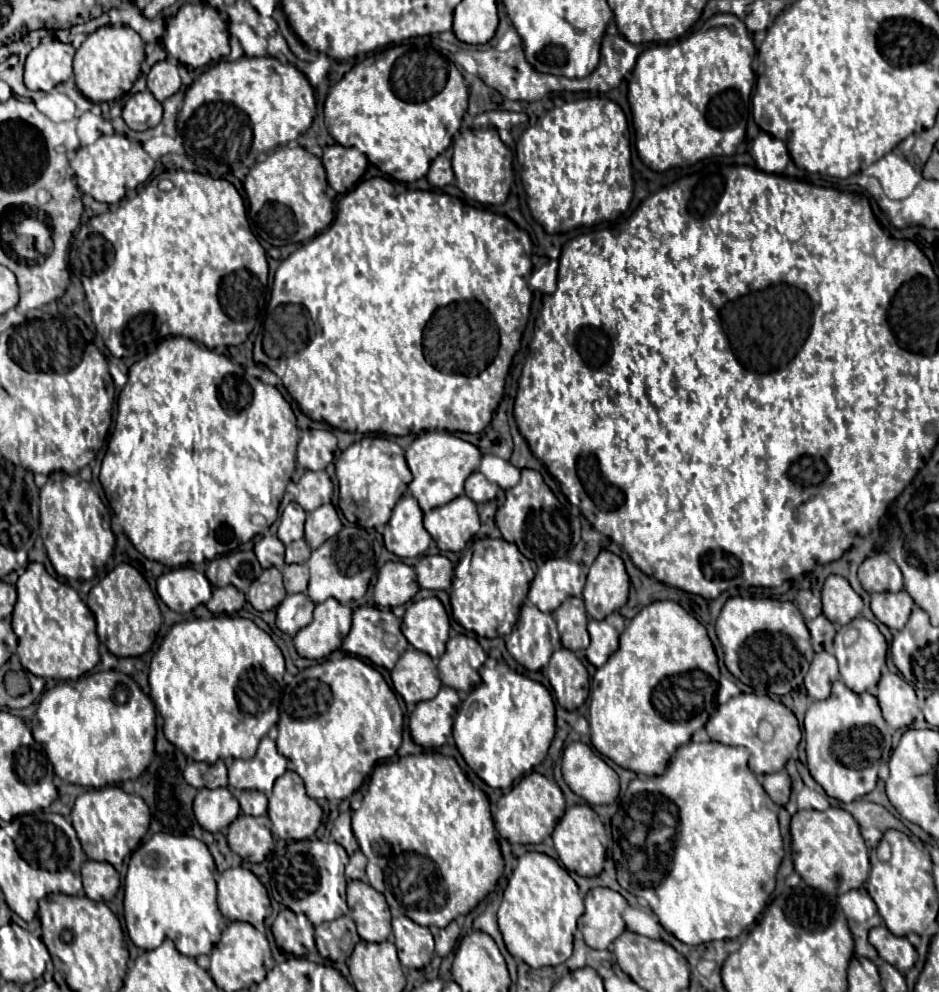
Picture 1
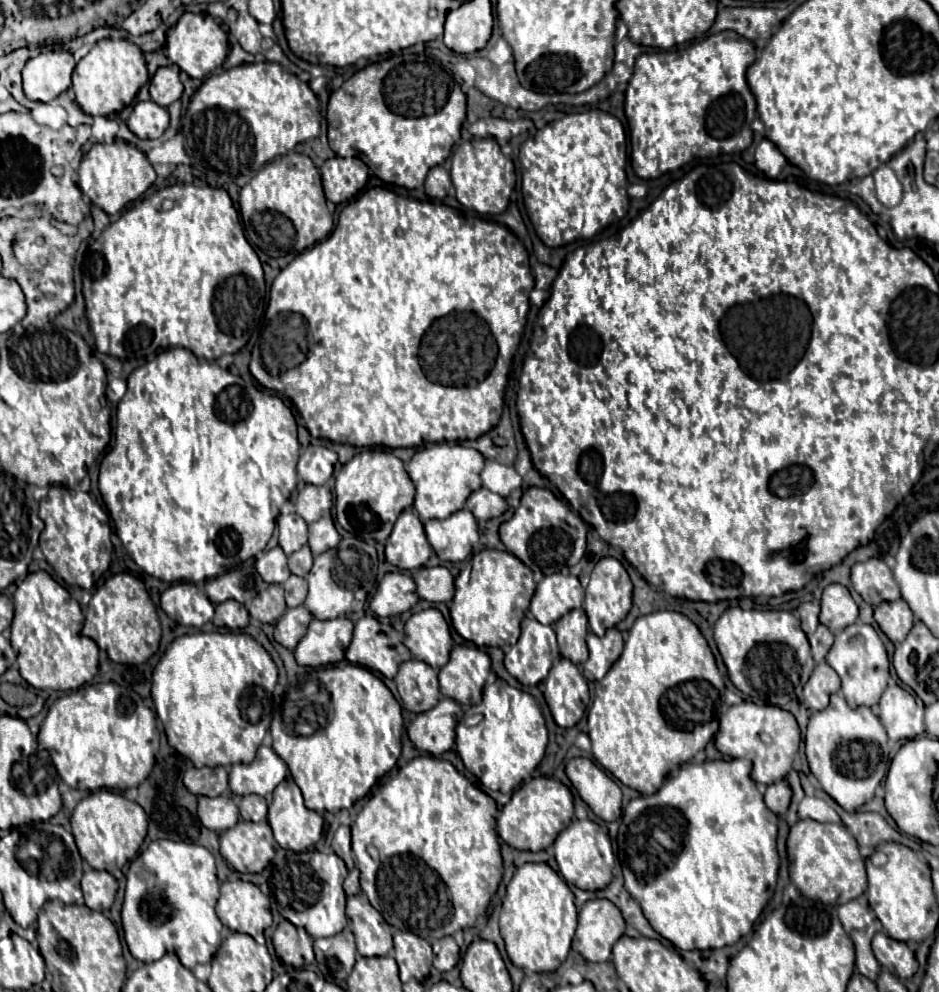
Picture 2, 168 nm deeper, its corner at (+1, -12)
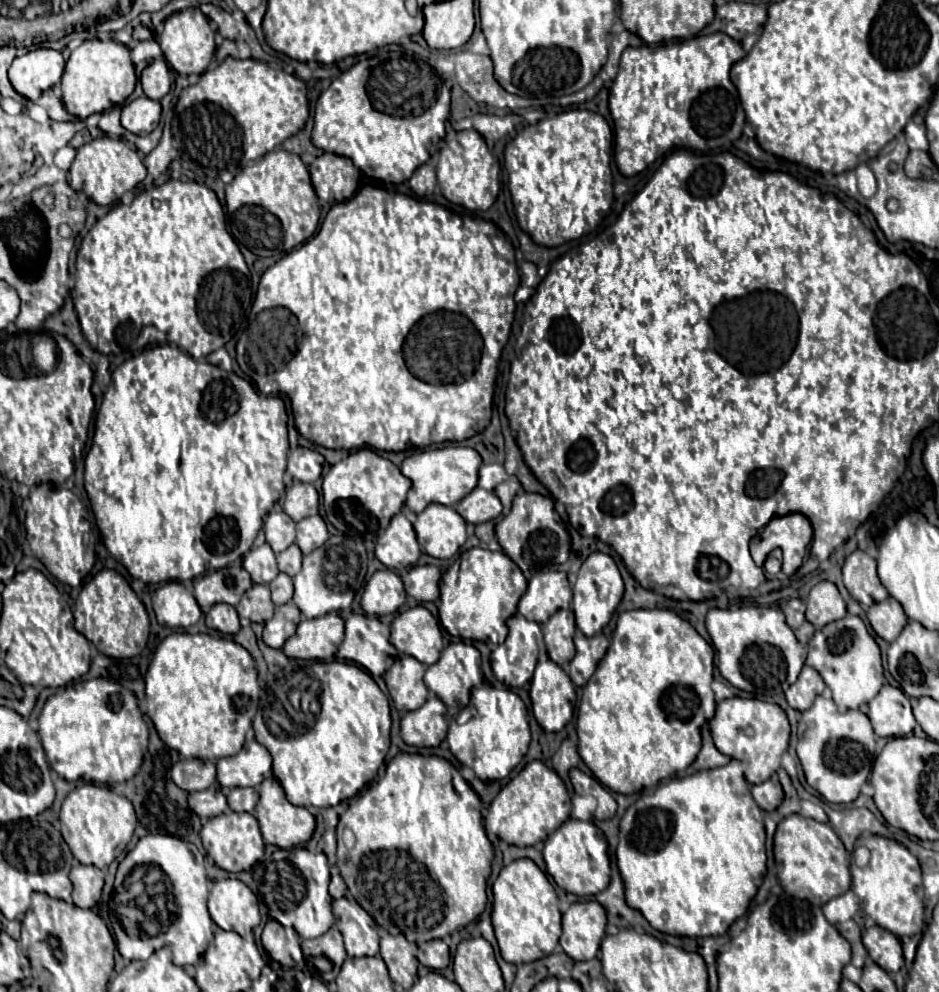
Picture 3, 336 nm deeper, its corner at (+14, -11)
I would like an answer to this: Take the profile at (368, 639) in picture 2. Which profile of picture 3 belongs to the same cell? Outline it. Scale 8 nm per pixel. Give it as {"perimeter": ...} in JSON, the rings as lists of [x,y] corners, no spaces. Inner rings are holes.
{"perimeter":[[[352,614],[346,620],[346,638],[338,648],[338,658],[366,668],[372,676],[382,676],[398,658],[390,644],[390,627],[377,617]]]}

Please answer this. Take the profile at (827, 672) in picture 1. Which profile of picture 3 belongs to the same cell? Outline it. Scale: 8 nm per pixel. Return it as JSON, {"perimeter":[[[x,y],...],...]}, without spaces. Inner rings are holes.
{"perimeter":[[[804,666],[798,680],[786,690],[786,700],[794,710],[808,710],[818,694],[826,688],[824,680],[812,666]]]}

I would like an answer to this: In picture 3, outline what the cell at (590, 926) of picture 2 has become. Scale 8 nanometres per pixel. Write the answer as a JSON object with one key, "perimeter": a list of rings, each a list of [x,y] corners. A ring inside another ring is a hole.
{"perimeter":[[[596,900],[574,902],[562,914],[560,946],[572,960],[592,960],[606,934],[606,912]]]}

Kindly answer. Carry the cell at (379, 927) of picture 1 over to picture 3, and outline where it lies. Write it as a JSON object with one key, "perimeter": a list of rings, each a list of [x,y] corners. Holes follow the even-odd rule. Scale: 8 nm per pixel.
{"perimeter":[[[348,898],[334,900],[332,908],[336,926],[344,936],[348,956],[376,956],[380,938],[368,912]]]}

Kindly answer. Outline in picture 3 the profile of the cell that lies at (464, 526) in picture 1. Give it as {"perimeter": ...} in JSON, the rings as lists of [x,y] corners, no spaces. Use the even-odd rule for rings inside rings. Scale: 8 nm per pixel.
{"perimeter":[[[430,504],[418,514],[414,530],[418,528],[418,542],[426,554],[434,558],[450,558],[466,542],[466,522],[450,506]]]}

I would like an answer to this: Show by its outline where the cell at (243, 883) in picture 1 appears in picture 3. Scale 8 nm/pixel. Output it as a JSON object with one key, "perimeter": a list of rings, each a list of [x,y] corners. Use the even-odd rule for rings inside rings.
{"perimeter":[[[234,878],[212,884],[208,912],[222,930],[234,930],[244,938],[248,938],[260,924],[260,910],[254,892]]]}

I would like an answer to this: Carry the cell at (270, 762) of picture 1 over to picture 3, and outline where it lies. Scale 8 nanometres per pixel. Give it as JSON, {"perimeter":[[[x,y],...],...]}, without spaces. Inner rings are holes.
{"perimeter":[[[248,740],[236,756],[220,758],[216,762],[218,784],[222,788],[236,786],[258,786],[266,774],[272,772],[270,752],[256,740]]]}

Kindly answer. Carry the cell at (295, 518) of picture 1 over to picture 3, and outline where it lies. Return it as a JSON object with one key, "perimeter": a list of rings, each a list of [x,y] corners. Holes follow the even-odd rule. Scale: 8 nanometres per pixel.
{"perimeter":[[[274,510],[264,518],[264,532],[266,542],[272,546],[276,554],[286,550],[296,540],[296,524],[282,510]]]}

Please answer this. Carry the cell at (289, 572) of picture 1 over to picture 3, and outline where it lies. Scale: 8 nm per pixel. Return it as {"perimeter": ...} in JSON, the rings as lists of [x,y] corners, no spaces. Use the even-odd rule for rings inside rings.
{"perimeter":[[[278,574],[274,578],[274,582],[270,582],[270,590],[272,590],[272,602],[276,606],[280,604],[286,604],[292,600],[294,596],[294,584],[292,584],[292,578],[288,574]]]}

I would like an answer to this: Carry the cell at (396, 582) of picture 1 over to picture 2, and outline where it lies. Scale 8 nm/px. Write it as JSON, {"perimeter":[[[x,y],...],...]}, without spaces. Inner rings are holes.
{"perimeter":[[[387,573],[377,593],[373,595],[369,607],[377,617],[391,617],[409,611],[419,601],[415,591],[415,581],[405,573]]]}

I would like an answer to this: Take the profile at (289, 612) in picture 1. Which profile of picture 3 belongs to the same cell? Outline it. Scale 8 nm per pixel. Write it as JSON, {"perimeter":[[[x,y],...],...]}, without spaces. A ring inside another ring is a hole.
{"perimeter":[[[294,602],[276,606],[274,616],[264,624],[264,634],[262,640],[270,648],[282,648],[286,638],[290,638],[300,622],[300,610],[294,606]]]}

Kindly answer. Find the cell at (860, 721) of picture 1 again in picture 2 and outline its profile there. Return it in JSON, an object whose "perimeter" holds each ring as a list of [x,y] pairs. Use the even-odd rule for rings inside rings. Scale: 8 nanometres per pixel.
{"perimeter":[[[841,693],[831,695],[831,703],[823,711],[809,717],[805,733],[805,755],[811,773],[823,791],[833,797],[845,811],[855,811],[873,799],[873,793],[889,769],[887,733],[879,717],[869,707],[851,709]]]}

